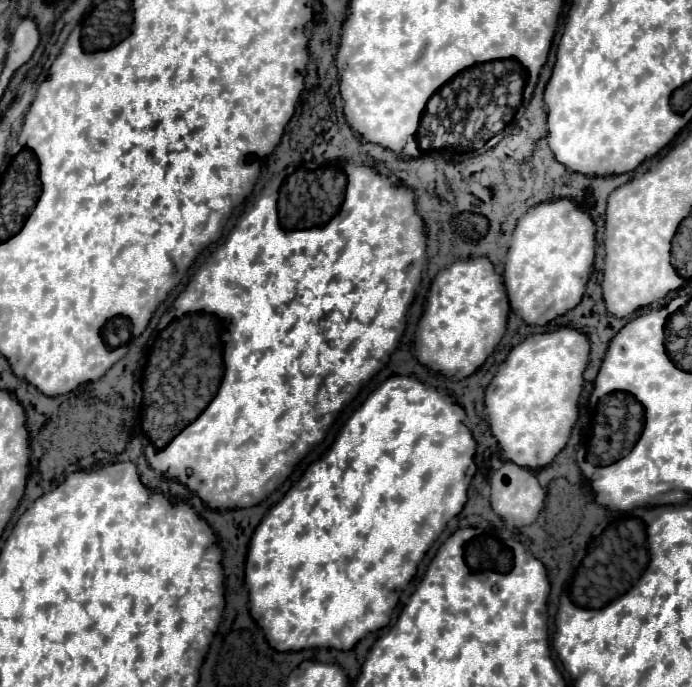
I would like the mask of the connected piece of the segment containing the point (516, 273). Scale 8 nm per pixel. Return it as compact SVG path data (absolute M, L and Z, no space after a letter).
M553 199L553 201L543 201L535 207L531 207L517 223L515 233L509 243L507 259L505 259L505 269L503 269L503 279L505 279L505 289L511 297L511 309L525 319L531 325L545 325L553 321L555 317L571 311L583 297L591 269L593 269L593 259L595 259L595 221L593 217L579 207L575 201L569 199Z

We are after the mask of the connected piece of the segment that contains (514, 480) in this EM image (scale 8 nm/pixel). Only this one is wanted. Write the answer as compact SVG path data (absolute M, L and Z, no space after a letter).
M505 461L499 467L499 471L495 471L491 479L491 507L497 515L505 519L505 523L513 527L523 527L533 523L539 511L543 509L543 503L545 503L545 489L537 481L537 471L515 465L511 461Z

